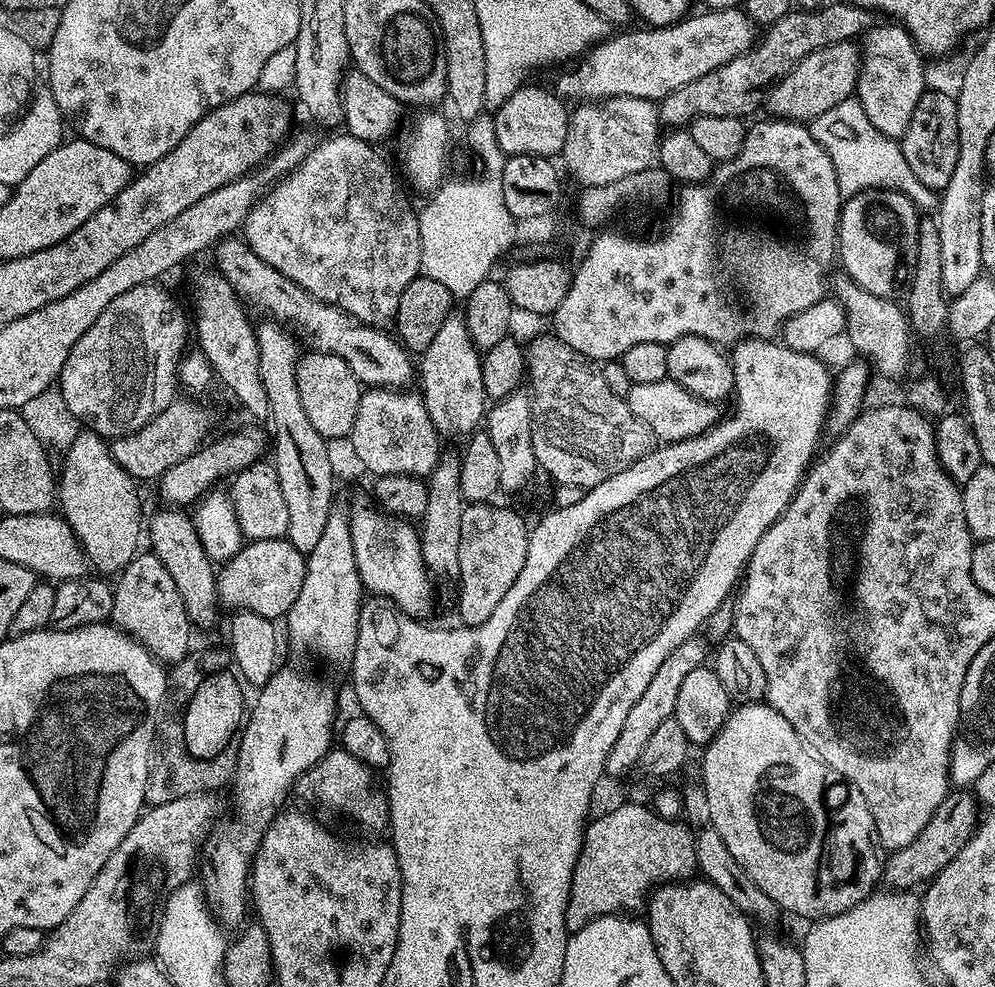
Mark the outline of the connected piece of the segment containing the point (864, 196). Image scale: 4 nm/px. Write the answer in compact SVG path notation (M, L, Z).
M871 188L865 192L855 192L843 201L838 225L838 260L844 263L843 271L855 284L862 286L870 294L889 298L903 289L910 280L910 265L916 255L916 230L920 227L916 203L906 194L889 188Z

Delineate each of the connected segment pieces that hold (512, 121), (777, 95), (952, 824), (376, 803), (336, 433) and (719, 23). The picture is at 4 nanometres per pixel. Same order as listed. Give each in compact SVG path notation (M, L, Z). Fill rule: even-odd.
M521 86L514 94L510 94L510 98L506 98L506 102L494 114L498 146L502 146L505 157L518 154L559 157L563 153L568 133L569 105L555 91L528 87Z
M843 40L825 48L814 50L794 66L781 80L777 80L766 93L766 108L773 117L782 120L810 122L826 110L834 110L838 102L853 99L860 73L861 49L851 40Z
M949 791L942 806L934 810L934 818L926 822L922 834L918 834L918 838L914 838L910 846L898 849L885 859L883 883L892 890L912 890L917 887L915 884L923 885L925 882L931 882L954 859L958 850L966 846L966 842L976 831L978 823L976 808L978 809L978 801L971 791Z
M333 747L310 770L303 772L294 788L304 800L325 808L328 812L337 812L348 820L353 820L360 828L368 832L380 832L389 827L388 794L383 787L376 785L377 773L356 758L354 754L344 751L343 747Z
M305 351L296 362L298 394L302 398L302 410L310 418L310 426L318 430L323 440L335 442L351 437L354 418L358 418L362 385L342 358L329 352Z
M743 7L704 10L701 13L701 16L689 14L665 28L640 26L637 32L620 30L617 36L609 35L579 57L578 63L572 66L577 68L564 70L569 72L557 78L555 91L568 102L595 102L607 100L609 96L659 102L678 90L678 86L686 86L686 82L694 82L694 78L702 78L702 74L726 66L730 58L749 52L757 43L757 25L753 24Z

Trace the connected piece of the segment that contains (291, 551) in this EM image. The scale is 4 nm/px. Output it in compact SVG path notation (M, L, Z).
M286 538L245 543L240 552L223 561L219 569L216 577L219 603L231 610L262 614L270 621L275 621L276 616L287 617L290 606L294 606L302 591L307 565L305 553L298 551Z

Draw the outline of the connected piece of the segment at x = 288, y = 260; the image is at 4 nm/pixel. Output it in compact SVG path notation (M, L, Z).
M347 134L332 136L329 140L322 140L312 149L312 153L307 156L297 168L289 172L282 180L277 180L250 210L250 214L245 218L242 225L242 238L262 258L264 264L274 266L286 278L290 278L302 290L306 290L314 298L318 298L327 304L338 306L342 311L349 312L355 320L360 320L364 324L373 326L384 326L395 321L398 301L402 298L402 290L410 286L414 277L421 275L420 270L420 227L418 226L418 212L408 201L406 193L400 189L400 184L396 181L396 176L392 173L392 168L376 153L377 149L373 145L366 143Z

